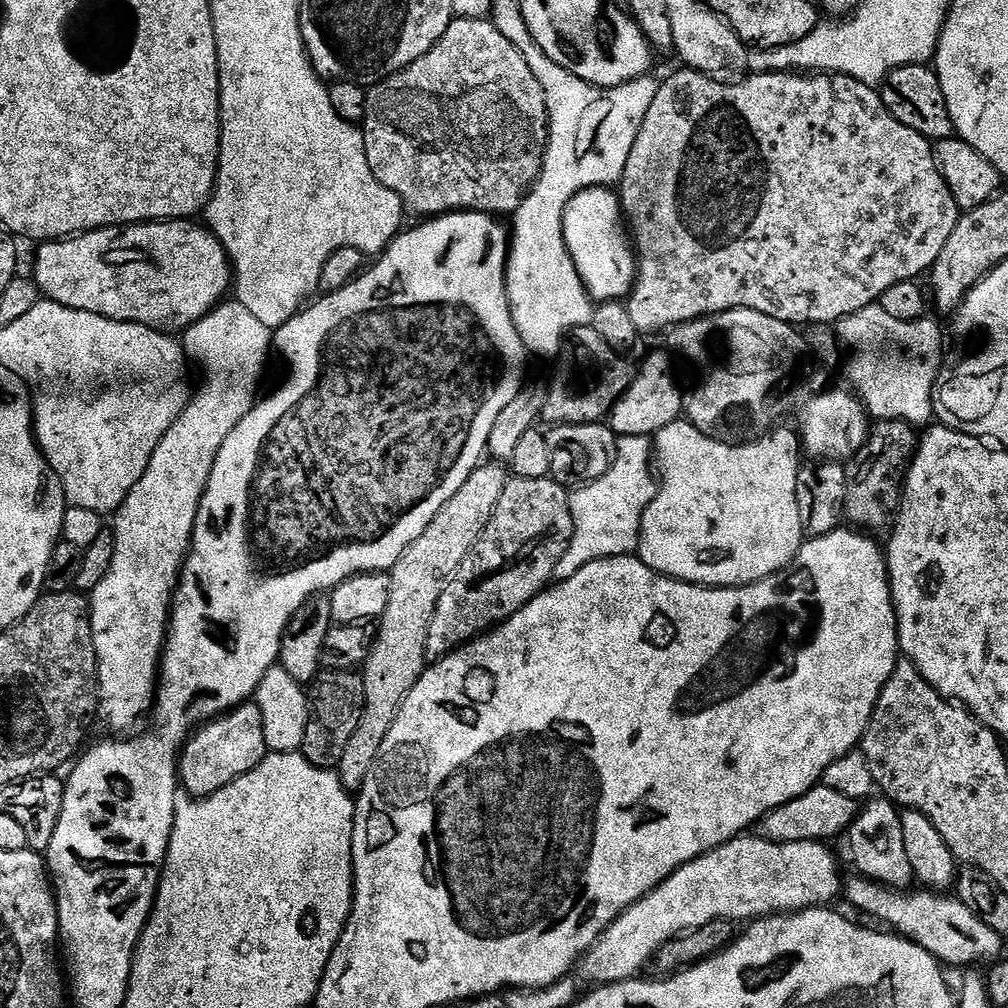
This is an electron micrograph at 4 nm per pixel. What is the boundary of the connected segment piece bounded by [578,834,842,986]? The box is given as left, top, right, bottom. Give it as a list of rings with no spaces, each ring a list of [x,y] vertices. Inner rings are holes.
[[[745,834],[743,836],[736,836],[730,842],[726,842],[722,846],[718,846],[714,850],[710,850],[706,854],[702,854],[698,858],[694,858],[690,862],[686,862],[686,866],[682,866],[674,874],[670,874],[670,878],[666,878],[662,881],[655,890],[650,894],[644,896],[634,904],[634,906],[625,910],[622,915],[617,918],[614,923],[608,927],[604,933],[598,938],[598,942],[594,945],[589,952],[587,952],[578,965],[578,972],[585,981],[589,980],[589,985],[603,986],[605,984],[617,984],[623,980],[631,980],[639,977],[641,973],[647,969],[648,959],[656,953],[659,948],[666,946],[666,942],[671,940],[677,940],[679,936],[685,936],[688,932],[698,930],[702,926],[706,926],[710,922],[715,920],[731,920],[733,922],[751,922],[753,920],[759,920],[761,918],[767,918],[773,914],[791,914],[793,912],[804,912],[808,908],[823,908],[831,905],[832,899],[836,895],[841,895],[842,892],[842,880],[840,884],[840,864],[836,861],[836,856],[831,852],[829,845],[824,842],[817,842],[811,840],[810,842],[786,842],[785,844],[779,844],[778,842],[770,842],[765,840],[763,836],[759,834]]]

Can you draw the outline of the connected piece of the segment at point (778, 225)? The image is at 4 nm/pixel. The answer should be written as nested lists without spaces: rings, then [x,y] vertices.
[[[679,70],[668,81],[660,84],[658,94],[654,94],[654,103],[646,118],[642,118],[642,126],[638,130],[638,138],[634,142],[634,150],[630,150],[630,158],[626,158],[626,170],[620,176],[618,195],[620,206],[624,213],[627,227],[630,229],[630,239],[636,253],[636,281],[632,283],[632,290],[626,297],[626,303],[630,310],[630,318],[634,322],[634,330],[638,334],[644,332],[667,333],[677,324],[685,324],[691,320],[701,320],[704,316],[713,316],[719,312],[729,312],[735,308],[746,310],[758,310],[775,320],[781,320],[783,324],[793,326],[805,326],[804,324],[829,324],[835,325],[837,321],[862,310],[871,304],[877,303],[890,286],[898,286],[898,282],[907,280],[919,281],[920,275],[931,273],[934,262],[938,262],[938,254],[946,246],[954,226],[958,226],[961,218],[960,207],[954,202],[954,194],[950,194],[950,186],[946,186],[946,178],[942,178],[940,167],[936,161],[933,141],[927,140],[918,130],[910,130],[910,126],[902,126],[890,110],[882,102],[879,91],[871,84],[863,84],[853,76],[838,76],[835,74],[801,74],[799,72],[757,72],[749,75],[749,80],[740,80],[737,84],[723,84],[723,79],[713,78],[707,72],[694,72],[691,70]]]

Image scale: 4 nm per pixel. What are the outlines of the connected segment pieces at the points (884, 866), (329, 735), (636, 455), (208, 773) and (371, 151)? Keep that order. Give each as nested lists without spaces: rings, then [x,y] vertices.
[[[872,798],[863,805],[855,823],[846,833],[848,848],[852,851],[852,860],[856,863],[855,871],[870,880],[876,880],[886,888],[901,890],[913,883],[914,877],[910,866],[910,857],[902,839],[901,809],[887,798]]]
[[[324,670],[310,685],[310,711],[302,754],[316,768],[339,769],[342,754],[366,706],[364,677],[356,670]]]
[[[621,436],[616,441],[616,461],[602,478],[577,487],[570,496],[574,534],[555,579],[574,578],[582,566],[611,556],[630,556],[640,547],[640,527],[646,510],[656,500],[658,476],[654,471],[654,444],[646,436]]]
[[[255,702],[239,704],[232,711],[225,712],[223,716],[217,716],[215,720],[203,725],[184,745],[178,756],[179,787],[194,799],[204,800],[207,796],[218,794],[218,790],[230,786],[230,782],[242,778],[242,774],[254,770],[254,766],[261,764],[268,753],[266,730],[262,724],[262,710]]]
[[[469,16],[453,19],[451,26],[442,34],[438,43],[418,62],[410,62],[398,74],[387,76],[385,80],[377,80],[367,89],[366,114],[362,121],[364,145],[366,146],[366,162],[370,162],[370,170],[374,170],[374,178],[386,186],[386,190],[394,190],[404,203],[409,213],[417,212],[420,218],[445,216],[448,212],[486,212],[490,216],[504,218],[504,215],[515,214],[525,196],[532,190],[532,185],[540,176],[544,165],[544,155],[548,149],[548,107],[546,94],[530,66],[526,66],[526,58],[505,38],[502,30],[495,28],[491,19],[475,20]]]

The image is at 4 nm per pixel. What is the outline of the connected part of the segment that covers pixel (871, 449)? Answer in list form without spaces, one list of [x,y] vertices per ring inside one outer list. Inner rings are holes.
[[[881,420],[871,429],[867,444],[860,447],[848,474],[848,507],[846,516],[853,520],[857,529],[873,537],[891,537],[898,519],[900,501],[904,495],[904,485],[908,468],[920,447],[917,429],[906,421]]]

